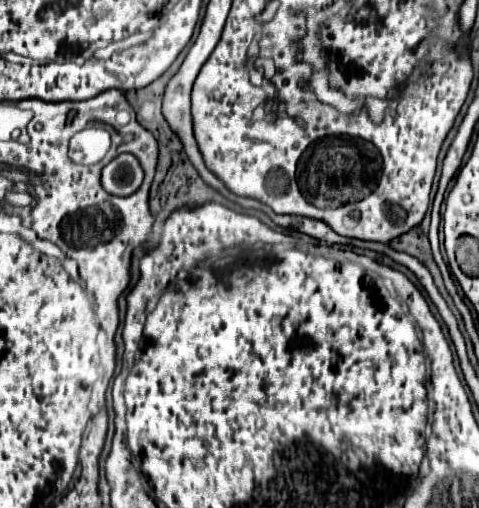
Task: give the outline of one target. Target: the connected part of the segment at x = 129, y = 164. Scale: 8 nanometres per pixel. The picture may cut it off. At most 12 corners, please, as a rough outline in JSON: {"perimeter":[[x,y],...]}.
{"perimeter":[[118,154],[102,170],[102,188],[130,196],[144,172],[134,154]]}

